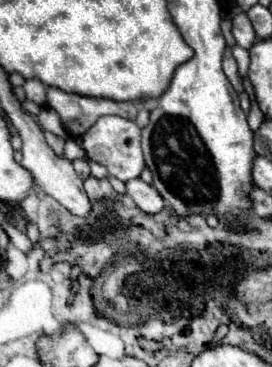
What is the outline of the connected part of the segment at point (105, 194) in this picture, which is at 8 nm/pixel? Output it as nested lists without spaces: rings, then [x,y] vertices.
[[[90,176],[88,180],[84,180],[84,188],[86,188],[90,200],[94,200],[94,202],[106,200],[106,198],[116,198],[116,200],[120,198],[120,194],[116,194],[112,190],[112,186],[110,186],[110,182],[106,178],[104,180],[98,180],[98,178]]]

